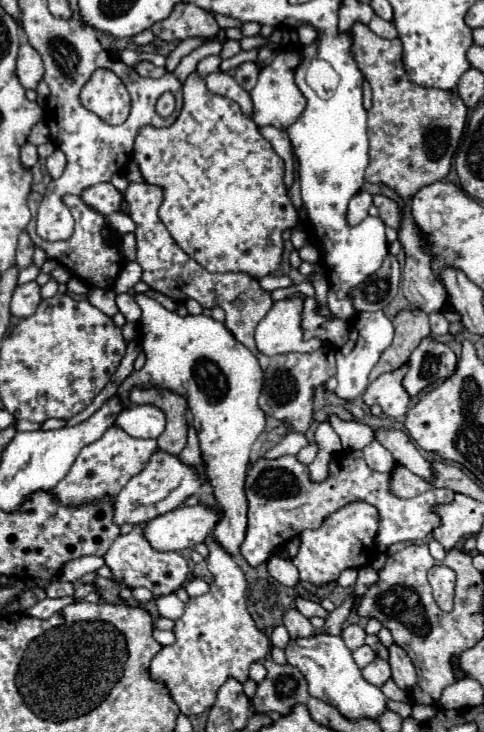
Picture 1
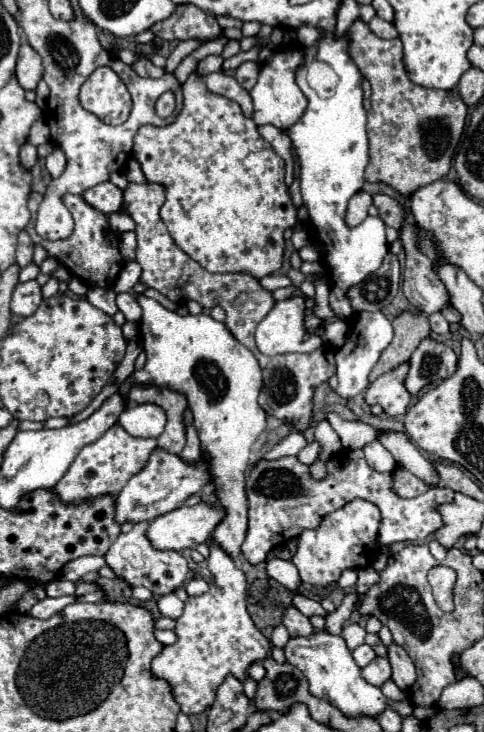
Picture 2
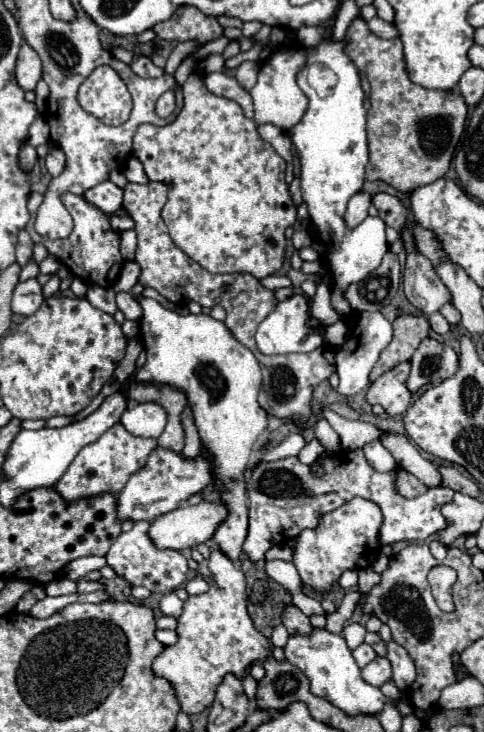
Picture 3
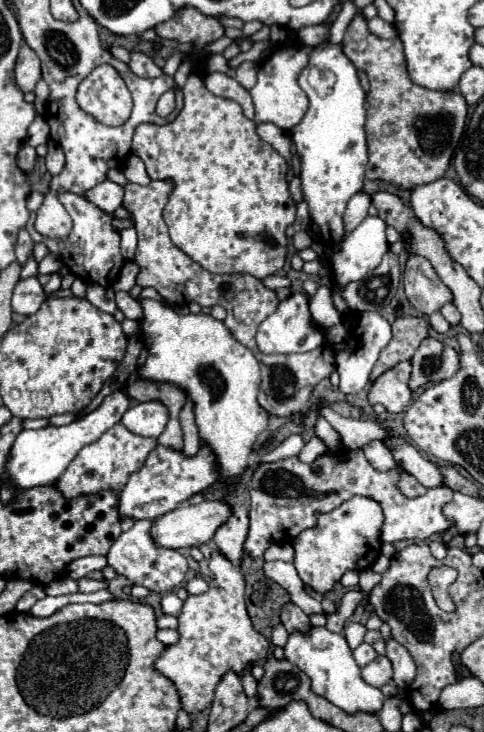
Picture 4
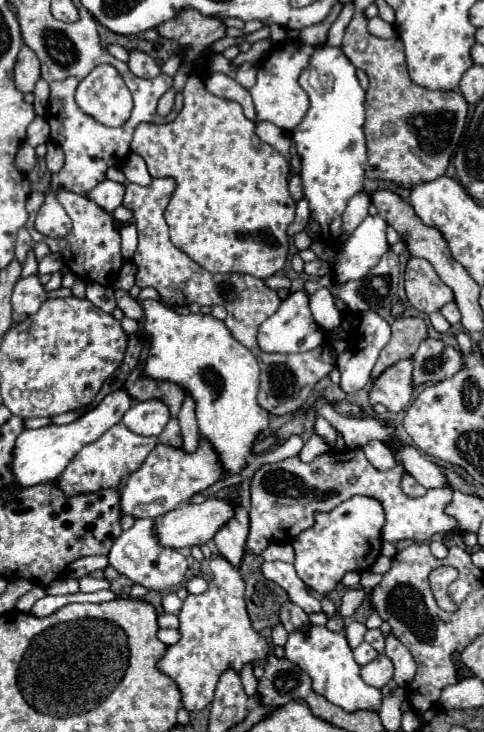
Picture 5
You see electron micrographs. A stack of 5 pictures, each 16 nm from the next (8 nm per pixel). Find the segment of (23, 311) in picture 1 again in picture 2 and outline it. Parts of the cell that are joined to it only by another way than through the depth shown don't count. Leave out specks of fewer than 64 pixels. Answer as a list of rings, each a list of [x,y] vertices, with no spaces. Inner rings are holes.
[[[30,280],[28,284],[18,284],[14,294],[12,294],[12,302],[10,302],[10,310],[16,316],[32,316],[36,312],[36,308],[42,302],[42,294],[40,294],[40,284],[36,280]]]

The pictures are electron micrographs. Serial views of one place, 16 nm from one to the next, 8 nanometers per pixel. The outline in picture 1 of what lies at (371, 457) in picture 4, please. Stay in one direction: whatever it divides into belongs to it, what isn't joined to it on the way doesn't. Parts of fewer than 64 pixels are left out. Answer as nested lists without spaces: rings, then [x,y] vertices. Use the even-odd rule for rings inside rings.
[[[372,442],[372,444],[368,444],[364,450],[364,460],[366,460],[366,464],[372,468],[372,470],[376,470],[376,472],[392,472],[392,468],[394,468],[394,460],[392,460],[392,454],[380,444],[380,442]]]

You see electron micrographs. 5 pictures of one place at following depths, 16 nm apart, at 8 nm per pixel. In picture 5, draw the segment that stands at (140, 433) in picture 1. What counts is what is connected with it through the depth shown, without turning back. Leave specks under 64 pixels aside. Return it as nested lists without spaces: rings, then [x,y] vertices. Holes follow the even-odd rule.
[[[148,400],[136,402],[122,418],[124,426],[140,436],[158,436],[170,420],[170,412],[164,402]]]

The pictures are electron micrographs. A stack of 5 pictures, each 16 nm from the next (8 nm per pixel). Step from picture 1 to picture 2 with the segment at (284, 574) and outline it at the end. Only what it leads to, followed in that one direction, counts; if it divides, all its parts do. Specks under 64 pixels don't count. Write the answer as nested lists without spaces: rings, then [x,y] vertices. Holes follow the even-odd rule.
[[[272,558],[266,562],[266,570],[268,574],[280,582],[282,586],[290,588],[290,590],[296,590],[298,584],[300,584],[300,576],[298,576],[298,570],[296,566],[290,562],[290,560],[282,560],[282,558]]]

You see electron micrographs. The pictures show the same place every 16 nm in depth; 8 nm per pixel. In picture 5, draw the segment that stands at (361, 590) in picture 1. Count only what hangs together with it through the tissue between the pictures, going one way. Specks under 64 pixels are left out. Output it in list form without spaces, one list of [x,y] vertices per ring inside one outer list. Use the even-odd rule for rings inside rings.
[[[364,570],[360,573],[360,585],[365,592],[370,593],[374,586],[382,581],[382,575],[373,573],[371,570]]]

